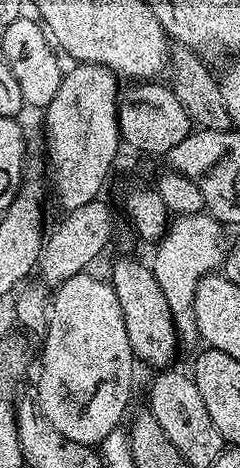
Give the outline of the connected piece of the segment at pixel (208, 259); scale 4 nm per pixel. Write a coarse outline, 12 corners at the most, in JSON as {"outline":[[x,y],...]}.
{"outline":[[207,212],[173,218],[150,266],[179,340],[199,340],[195,287],[224,259]]}

